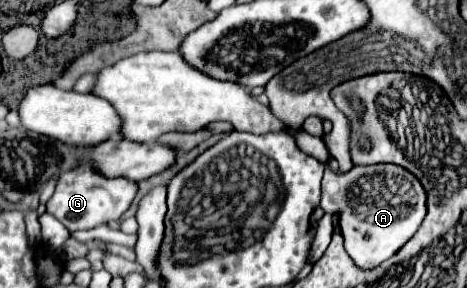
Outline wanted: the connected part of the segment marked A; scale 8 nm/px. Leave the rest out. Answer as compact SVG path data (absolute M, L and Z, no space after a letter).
M364 165L336 175L326 167L321 182L320 207L325 213L339 213L344 249L356 265L372 269L390 259L420 227L426 213L426 193L420 181L398 165Z

